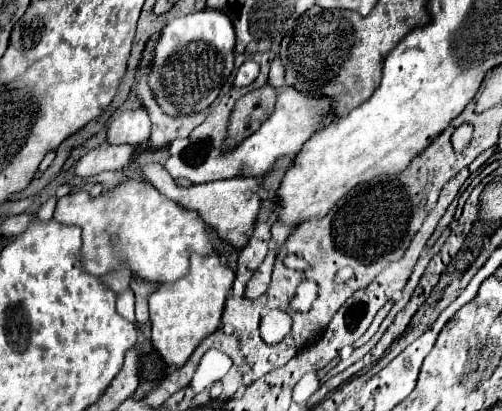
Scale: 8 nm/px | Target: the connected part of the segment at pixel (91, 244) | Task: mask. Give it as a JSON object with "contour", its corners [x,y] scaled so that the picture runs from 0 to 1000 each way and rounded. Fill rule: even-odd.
{"contour":[[[253,438],[249,448],[233,453],[225,467],[201,472],[193,482],[177,482],[173,467],[145,467],[114,491],[106,530],[118,535],[122,545],[145,545],[165,560],[165,652],[193,672],[205,672],[217,657],[229,657],[249,633],[269,672],[329,691],[329,686],[345,686],[361,676],[373,662],[373,628],[380,613],[416,618],[428,603],[428,594],[420,589],[410,562],[412,547],[400,535],[394,516],[361,506],[357,496],[329,482],[325,472],[313,472],[313,467],[293,472],[289,438]],[[221,574],[237,579],[233,603],[221,599]]]}

